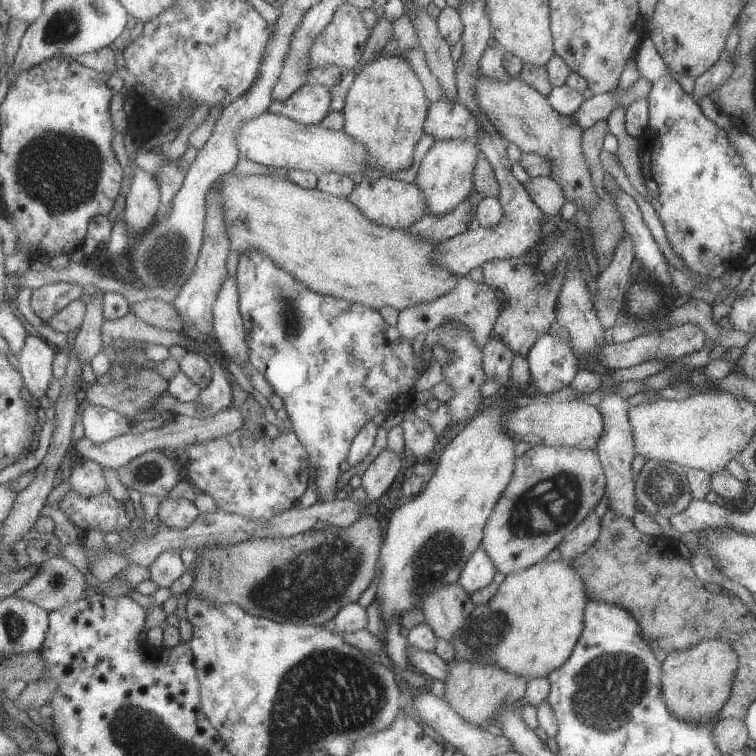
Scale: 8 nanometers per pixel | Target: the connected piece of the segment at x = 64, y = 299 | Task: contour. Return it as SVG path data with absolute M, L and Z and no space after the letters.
M56 283L37 288L33 296L34 310L46 322L50 322L54 316L85 294L84 287L80 283Z

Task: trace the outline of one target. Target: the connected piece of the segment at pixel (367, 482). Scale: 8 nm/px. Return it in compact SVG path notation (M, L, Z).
M386 449L370 463L361 476L361 486L366 490L367 498L372 504L377 503L379 498L390 488L392 482L396 480L396 476L402 468L401 459L400 454Z

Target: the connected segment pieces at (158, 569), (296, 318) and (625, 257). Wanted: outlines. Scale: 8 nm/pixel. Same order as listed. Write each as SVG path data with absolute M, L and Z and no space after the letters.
M169 550L150 566L150 581L156 582L160 588L170 588L176 580L180 580L188 571L182 558L181 550Z
M250 250L242 255L237 275L241 309L249 332L251 362L284 400L294 431L312 456L318 496L322 501L331 500L337 492L340 464L347 460L352 441L360 429L380 412L402 413L416 402L414 384L428 370L434 357L432 348L424 346L420 360L420 356L414 354L412 342L402 338L397 327L385 322L379 310L312 290L264 250Z
M624 230L622 238L613 254L612 262L602 274L597 277L598 292L593 296L594 308L605 329L616 324L616 318L624 306L626 292L631 280L632 264L634 264L635 248L632 248L632 238Z

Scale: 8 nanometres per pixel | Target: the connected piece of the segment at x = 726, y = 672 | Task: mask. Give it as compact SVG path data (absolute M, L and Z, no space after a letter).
M703 640L700 644L696 644L688 650L675 650L667 653L666 659L661 663L662 686L660 686L660 690L664 704L666 704L672 716L676 716L682 722L698 722L698 724L710 722L712 718L721 718L720 711L730 698L739 664L738 655L734 652L732 644L728 644L724 640Z

